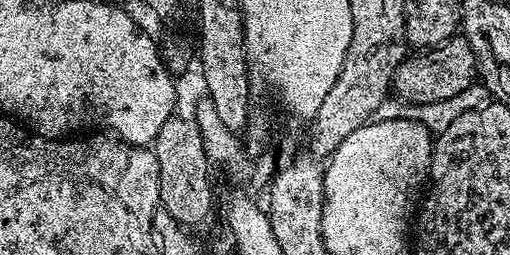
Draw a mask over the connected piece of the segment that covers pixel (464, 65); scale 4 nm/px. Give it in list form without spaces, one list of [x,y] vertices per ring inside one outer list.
[[[453,35],[442,45],[417,52],[417,57],[409,56],[396,69],[392,77],[391,92],[401,97],[401,102],[414,105],[438,103],[441,99],[451,99],[466,91],[478,77],[476,57],[472,54],[470,43],[462,35]]]

